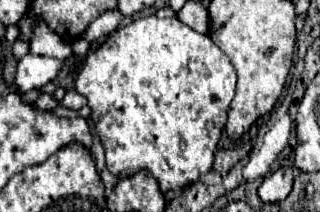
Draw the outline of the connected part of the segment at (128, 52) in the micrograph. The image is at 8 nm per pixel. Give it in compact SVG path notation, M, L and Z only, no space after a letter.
M143 16L143 18L133 20L131 24L115 30L93 54L87 54L85 66L79 72L77 80L75 80L75 90L89 100L91 118L95 122L95 130L97 130L101 142L103 142L109 172L119 176L119 178L125 178L125 176L137 174L139 170L149 170L157 178L157 182L161 186L161 192L167 192L167 190L179 190L179 188L185 188L189 184L195 184L203 174L207 174L211 170L213 154L215 154L217 142L221 138L225 120L227 120L227 110L229 110L229 104L231 104L231 100L235 96L235 82L237 82L237 74L235 74L235 68L233 68L231 60L227 58L227 54L217 44L213 44L213 40L207 34L199 34L199 32L191 30L189 26L185 26L175 16L173 18Z

